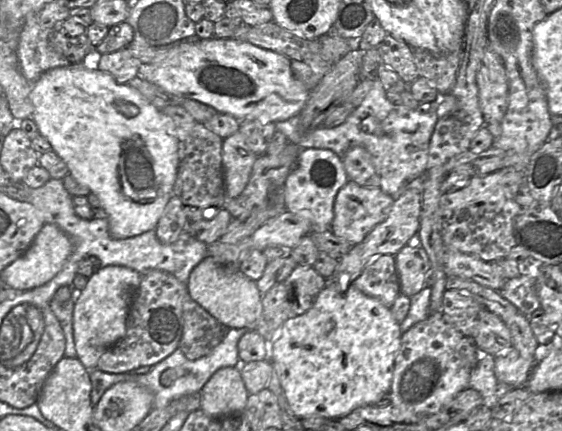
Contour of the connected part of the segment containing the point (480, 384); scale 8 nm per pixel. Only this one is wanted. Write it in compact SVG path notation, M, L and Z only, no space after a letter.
M481 353L481 359L472 370L468 388L477 390L483 398L483 405L490 409L507 392L513 389L512 386L500 381L495 374L494 356Z

